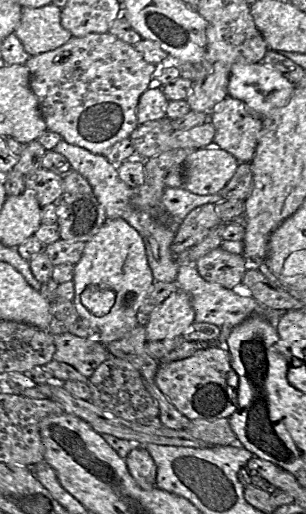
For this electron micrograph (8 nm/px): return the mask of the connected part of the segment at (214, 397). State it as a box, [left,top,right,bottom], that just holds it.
[155,345,239,420]

